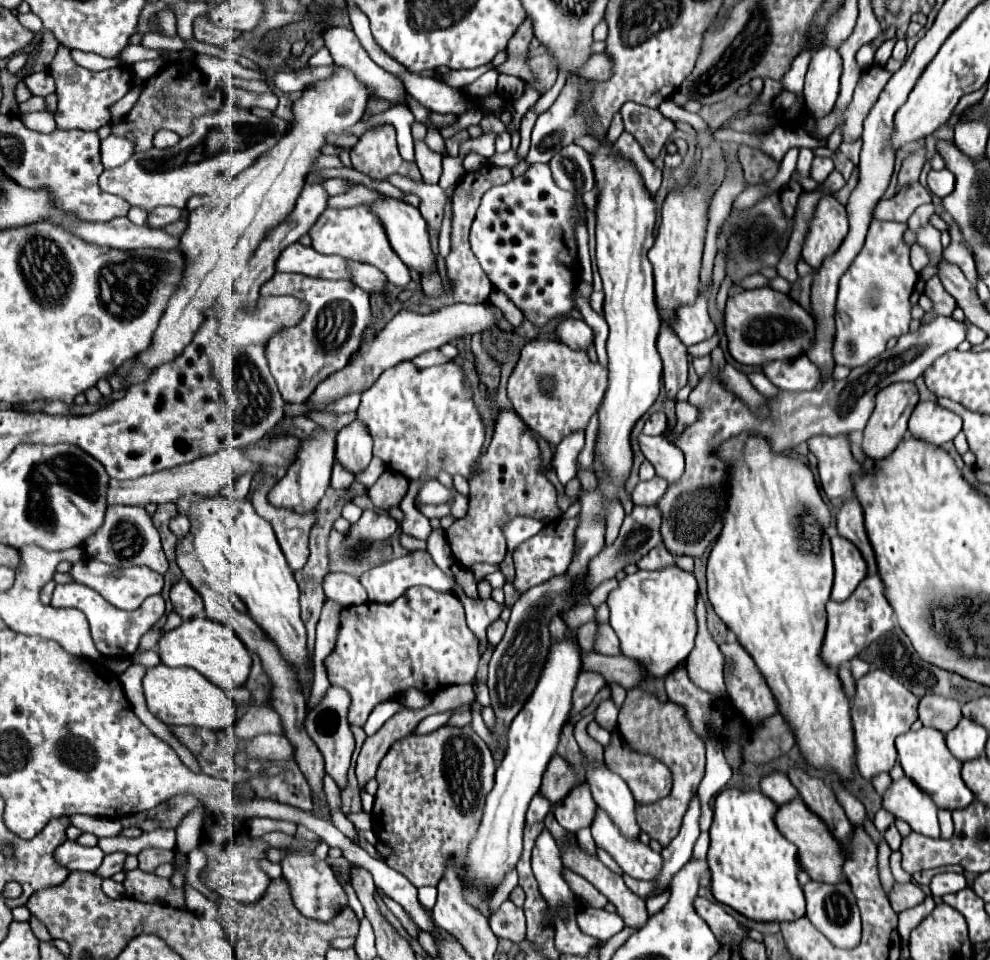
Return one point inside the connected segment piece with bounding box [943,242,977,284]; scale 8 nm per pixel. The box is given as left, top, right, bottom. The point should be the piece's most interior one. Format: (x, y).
(958, 254)

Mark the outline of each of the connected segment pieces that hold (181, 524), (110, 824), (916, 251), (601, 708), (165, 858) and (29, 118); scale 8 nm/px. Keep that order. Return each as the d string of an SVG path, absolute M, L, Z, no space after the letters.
M177 514L177 516L173 516L173 518L169 520L169 528L173 530L173 534L175 534L177 538L183 538L183 536L187 536L187 532L191 530L191 522L189 522L189 518L187 518L185 514Z
M75 814L71 816L71 824L77 826L83 832L91 832L95 836L119 836L119 832L123 830L123 824L119 820L113 818L99 818L99 816L81 816Z
M913 244L911 246L911 264L917 272L921 272L929 264L929 250L925 250L925 246Z
M601 700L599 706L595 708L595 722L599 726L603 726L605 730L613 732L617 726L617 706L613 704L613 700Z
M145 848L137 854L139 858L139 868L143 872L153 872L159 864L173 862L173 852L171 850L159 850L159 848Z
M21 112L19 114L19 120L29 130L35 130L35 132L41 132L41 134L49 134L49 132L53 132L57 128L51 112L31 112L31 114L23 114Z

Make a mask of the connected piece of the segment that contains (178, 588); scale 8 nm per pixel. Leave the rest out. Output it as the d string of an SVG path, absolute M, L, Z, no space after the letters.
M179 580L171 588L171 602L173 602L173 612L177 612L183 620L191 620L195 616L203 614L203 600L199 600L199 594L187 584L187 580Z

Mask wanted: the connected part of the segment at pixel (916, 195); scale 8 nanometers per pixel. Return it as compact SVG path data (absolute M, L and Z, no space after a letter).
M919 182L907 184L899 190L899 196L891 200L881 200L873 212L877 220L893 220L893 222L907 222L913 210L921 204L931 202L931 192L923 188Z

